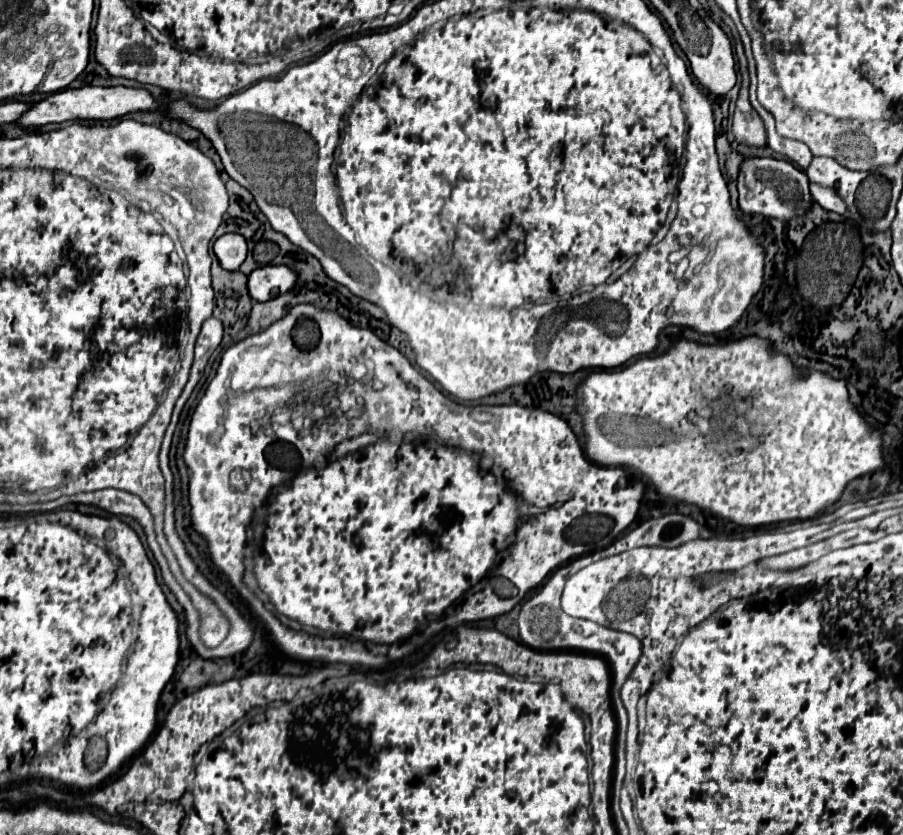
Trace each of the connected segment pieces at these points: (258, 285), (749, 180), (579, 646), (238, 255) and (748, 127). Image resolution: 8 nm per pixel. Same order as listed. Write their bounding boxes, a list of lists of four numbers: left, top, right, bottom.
[[248,266,298,302],[738,158,812,220],[518,566,642,732],[214,234,248,270],[732,74,766,148]]

